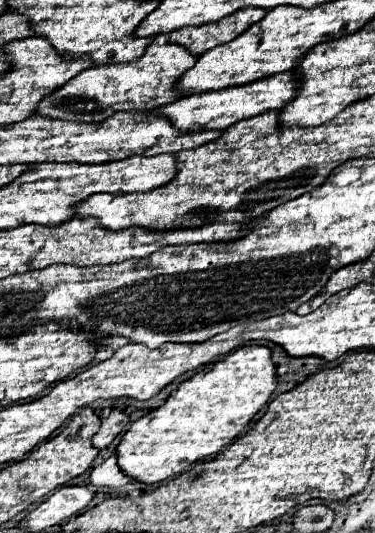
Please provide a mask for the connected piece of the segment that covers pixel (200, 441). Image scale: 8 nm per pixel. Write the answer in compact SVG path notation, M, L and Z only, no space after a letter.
M246 345L236 349L234 353L216 361L208 371L198 371L190 379L182 381L180 387L166 399L162 407L146 413L136 423L132 423L132 427L124 433L120 445L116 447L120 469L134 481L152 485L186 471L188 465L196 461L204 461L220 453L242 431L246 431L254 415L270 401L270 395L276 389L276 383L278 383L278 375L276 375L276 367L272 363L272 355L268 347Z

